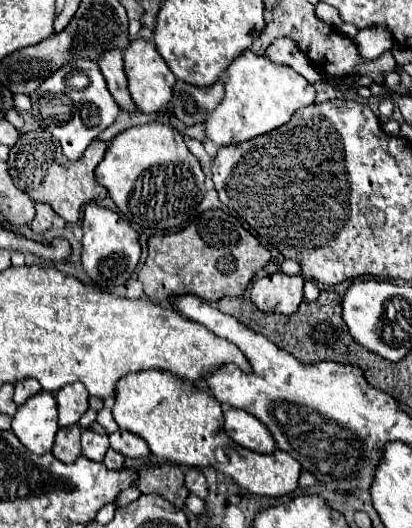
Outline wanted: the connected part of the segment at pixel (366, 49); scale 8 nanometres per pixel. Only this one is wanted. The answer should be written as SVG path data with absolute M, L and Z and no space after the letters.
M381 27L359 31L357 37L355 37L355 43L357 43L359 57L363 61L373 61L383 51L387 51L387 49L391 49L395 45L395 41L391 39L391 33L387 29L381 29Z

